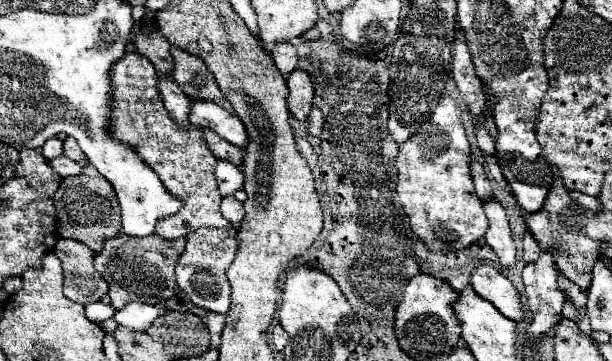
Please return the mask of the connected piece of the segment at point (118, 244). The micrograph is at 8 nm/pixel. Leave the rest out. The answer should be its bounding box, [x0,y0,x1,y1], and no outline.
[95,233,185,311]

